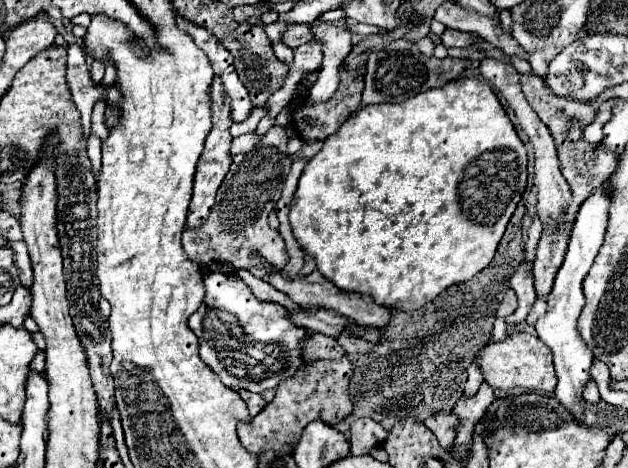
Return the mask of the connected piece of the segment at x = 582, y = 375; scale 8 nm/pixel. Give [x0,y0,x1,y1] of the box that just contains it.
[536,187,610,421]

